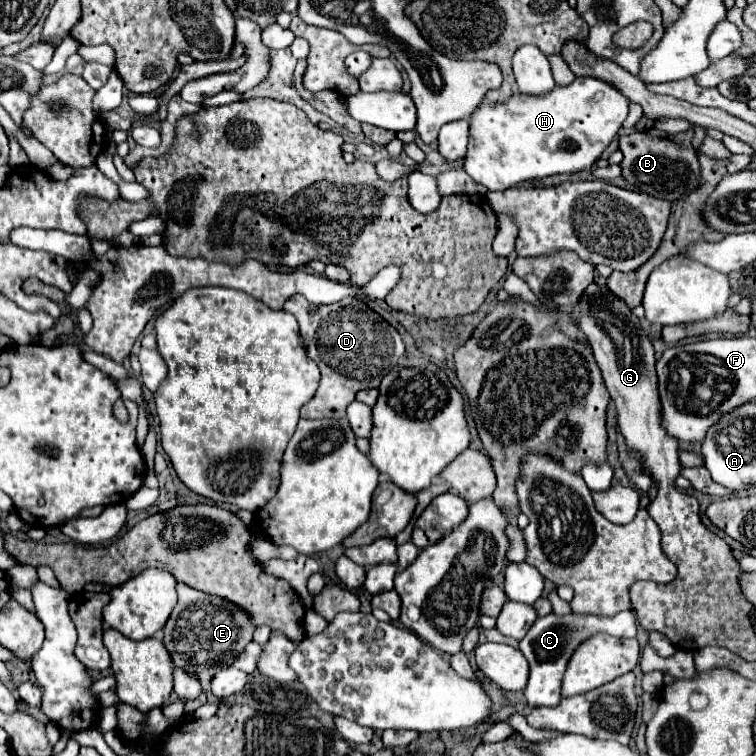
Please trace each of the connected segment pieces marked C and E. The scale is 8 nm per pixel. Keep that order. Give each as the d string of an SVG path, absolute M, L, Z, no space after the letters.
M631 609L617 613L615 617L577 617L575 613L571 615L547 615L539 617L527 635L519 643L519 651L527 657L529 661L529 683L525 687L525 699L529 707L557 707L561 701L561 679L567 667L567 661L571 653L577 649L579 643L583 643L587 637L593 633L607 631L609 635L615 637L635 637L637 635L637 619Z
M177 583L177 593L179 603L173 609L167 625L163 627L163 643L171 653L173 663L199 677L201 685L207 687L217 669L229 667L231 661L243 651L243 647L251 641L255 627L251 625L243 609L225 599L205 595L183 583Z

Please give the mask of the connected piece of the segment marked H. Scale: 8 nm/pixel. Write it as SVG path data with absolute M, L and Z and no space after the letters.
M577 77L567 87L555 85L553 93L547 93L545 97L521 97L521 93L515 93L509 101L499 105L481 103L471 115L471 135L469 149L465 155L465 171L489 191L505 191L521 181L589 169L621 129L627 111L629 99L623 97L609 83L597 81L593 77Z

